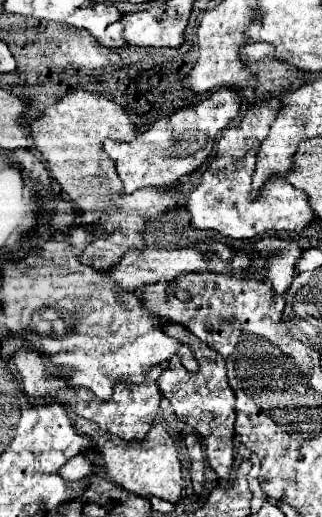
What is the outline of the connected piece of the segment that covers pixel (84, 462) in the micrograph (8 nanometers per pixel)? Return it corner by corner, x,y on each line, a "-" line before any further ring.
76,455
60,469
60,475
68,481
80,481
82,477
94,475
94,463
86,455

